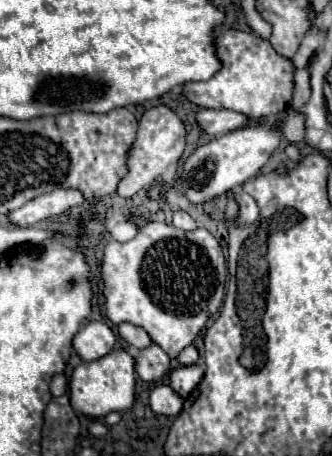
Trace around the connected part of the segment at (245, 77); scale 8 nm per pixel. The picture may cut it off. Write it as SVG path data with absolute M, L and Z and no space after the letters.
M227 30L217 40L217 56L223 68L207 82L187 82L185 96L199 108L229 108L247 114L253 120L283 114L295 90L295 64L287 56L279 56L269 40L259 38L255 32Z

